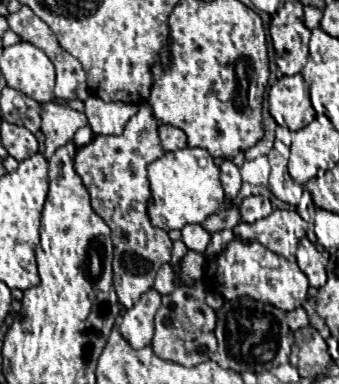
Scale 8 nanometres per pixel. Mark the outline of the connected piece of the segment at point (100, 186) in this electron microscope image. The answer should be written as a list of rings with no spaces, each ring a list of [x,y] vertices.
[[[142,104],[138,114],[134,118],[130,118],[130,122],[126,124],[122,136],[100,136],[98,134],[84,148],[78,148],[78,154],[76,154],[76,172],[82,176],[84,186],[90,192],[92,208],[112,228],[114,286],[116,286],[118,300],[124,308],[132,308],[136,304],[136,300],[152,288],[156,272],[170,260],[172,240],[170,240],[168,232],[162,230],[162,228],[154,228],[150,224],[150,218],[148,218],[150,184],[148,184],[148,178],[146,178],[146,166],[152,160],[158,160],[162,154],[164,154],[164,148],[160,146],[160,138],[158,138],[158,120],[152,116],[152,108],[148,104]]]

